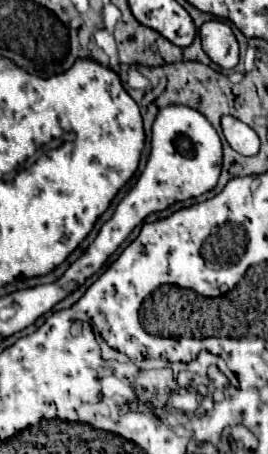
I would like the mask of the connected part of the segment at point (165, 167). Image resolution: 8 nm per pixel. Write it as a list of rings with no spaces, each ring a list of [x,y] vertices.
[[[167,105],[163,107],[153,123],[153,141],[151,141],[151,155],[139,179],[135,181],[133,189],[119,201],[115,207],[113,217],[101,227],[95,241],[87,247],[87,251],[67,269],[73,273],[77,283],[83,283],[89,275],[101,269],[107,257],[125,241],[125,237],[149,215],[155,211],[167,209],[173,201],[183,201],[189,197],[197,197],[205,191],[211,191],[217,185],[219,173],[223,163],[223,145],[207,121],[203,113],[191,109],[187,105]]]

